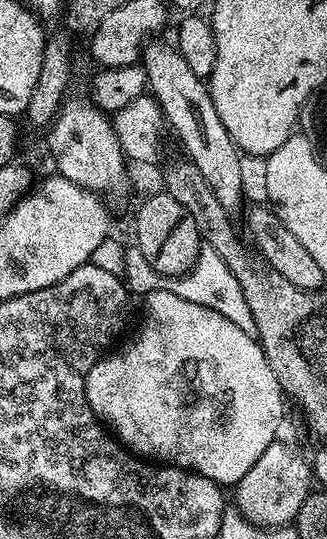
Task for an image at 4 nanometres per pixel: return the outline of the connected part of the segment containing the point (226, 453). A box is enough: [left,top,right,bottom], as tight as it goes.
[85,289,287,485]

